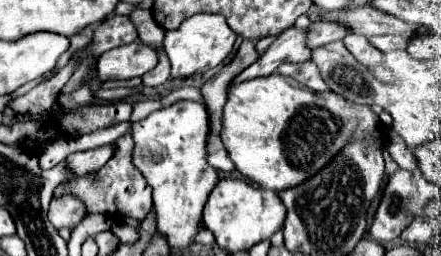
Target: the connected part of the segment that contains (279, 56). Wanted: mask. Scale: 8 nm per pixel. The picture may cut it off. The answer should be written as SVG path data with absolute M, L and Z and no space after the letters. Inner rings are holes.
M289 28L257 58L257 62L253 62L239 76L235 76L229 86L259 76L269 76L283 62L297 64L297 62L307 62L309 58L311 58L311 50L305 48L305 32L301 28Z

